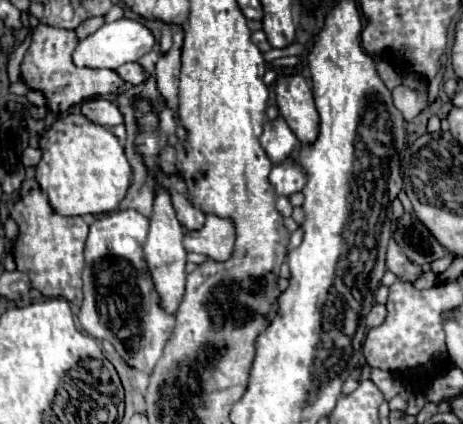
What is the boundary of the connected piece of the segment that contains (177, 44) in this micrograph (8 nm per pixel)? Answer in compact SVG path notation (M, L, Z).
M174 28L172 48L156 62L156 80L166 106L176 114L178 110L178 76L180 76L180 52L184 42L184 28Z

